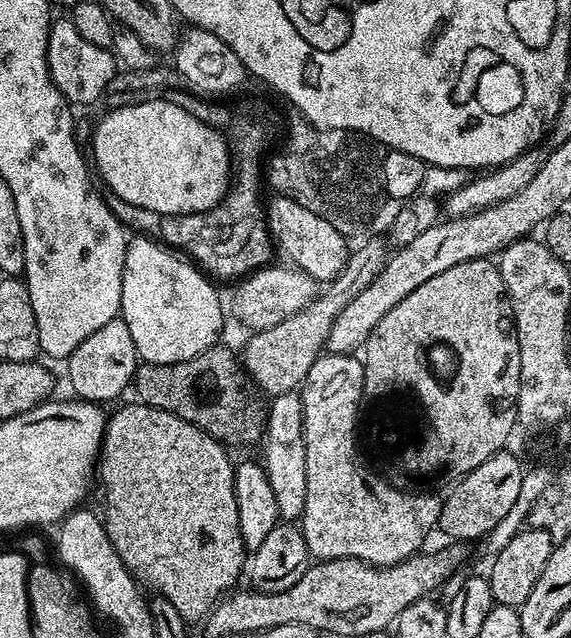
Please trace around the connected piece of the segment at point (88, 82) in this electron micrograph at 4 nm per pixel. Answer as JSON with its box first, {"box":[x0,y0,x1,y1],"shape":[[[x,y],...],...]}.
{"box":[47,17,117,104],"shape":[[[68,17],[61,18],[58,22],[56,19],[49,27],[47,60],[49,75],[66,101],[71,104],[89,104],[102,93],[105,94],[109,85],[114,83],[112,80],[117,61],[112,51],[83,40]]]}

